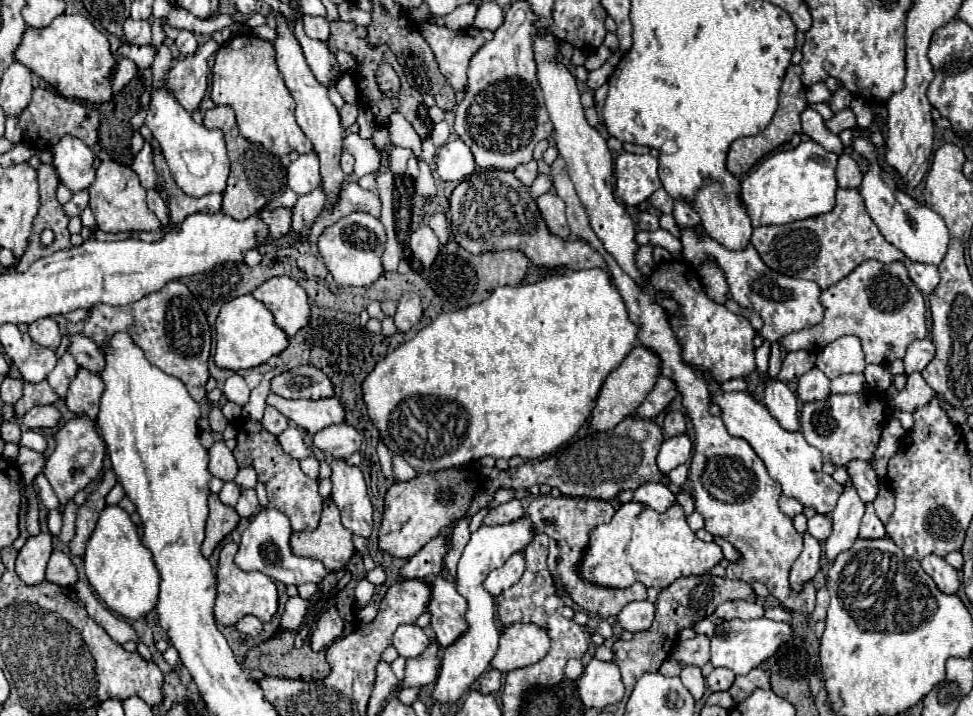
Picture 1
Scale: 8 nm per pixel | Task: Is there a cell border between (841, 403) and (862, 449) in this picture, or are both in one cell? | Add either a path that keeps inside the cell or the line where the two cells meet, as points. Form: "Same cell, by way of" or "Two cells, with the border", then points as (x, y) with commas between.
Same cell, by way of (848, 420), (861, 442)

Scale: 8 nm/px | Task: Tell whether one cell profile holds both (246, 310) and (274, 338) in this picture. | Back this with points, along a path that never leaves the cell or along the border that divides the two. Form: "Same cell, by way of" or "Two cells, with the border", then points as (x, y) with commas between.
Same cell, by way of (256, 325)

